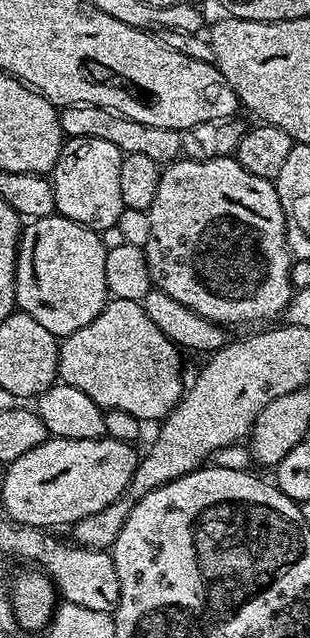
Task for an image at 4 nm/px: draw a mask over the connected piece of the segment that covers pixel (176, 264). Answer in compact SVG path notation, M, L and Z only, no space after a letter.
M231 156L229 158L217 158L216 160L179 160L169 163L163 169L160 176L160 188L156 188L156 200L152 200L148 211L152 220L152 233L148 235L148 244L144 247L147 260L147 268L150 273L150 281L157 289L168 292L172 300L180 300L192 312L204 316L213 322L221 322L227 328L238 326L241 322L262 322L258 324L270 324L274 317L281 315L290 302L292 285L290 283L290 268L292 259L290 249L286 243L286 217L284 208L280 204L277 185L271 179L264 176L252 176L239 162Z

